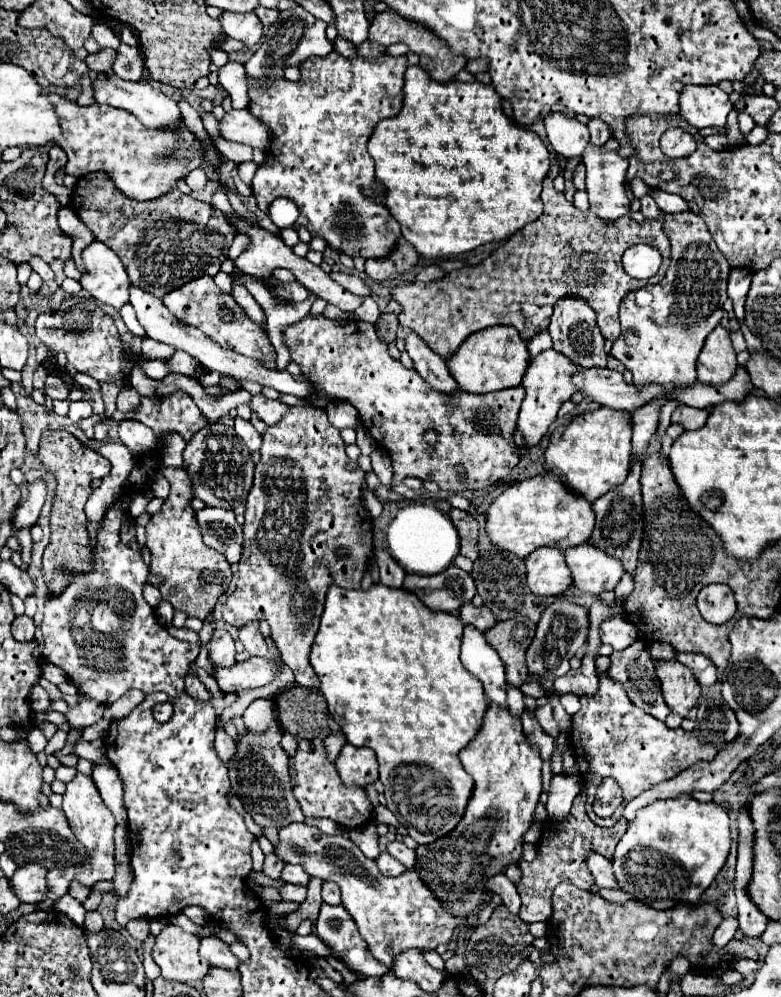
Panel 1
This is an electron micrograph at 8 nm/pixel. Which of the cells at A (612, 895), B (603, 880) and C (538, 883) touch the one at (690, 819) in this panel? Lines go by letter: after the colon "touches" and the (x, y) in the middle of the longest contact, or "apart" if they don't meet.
A: touches (627, 892)
B: touches (612, 873)
C: touches (620, 839)

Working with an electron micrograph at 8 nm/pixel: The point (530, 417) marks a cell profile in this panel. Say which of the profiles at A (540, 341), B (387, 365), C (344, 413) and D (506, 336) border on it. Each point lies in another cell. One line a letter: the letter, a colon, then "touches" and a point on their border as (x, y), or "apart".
A: touches (541, 352)
B: touches (520, 404)
C: apart
D: touches (525, 370)

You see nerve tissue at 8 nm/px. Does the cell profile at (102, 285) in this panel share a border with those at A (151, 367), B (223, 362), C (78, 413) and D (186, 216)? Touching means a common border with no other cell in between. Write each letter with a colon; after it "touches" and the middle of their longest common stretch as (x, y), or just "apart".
A: apart
B: touches (128, 292)
C: apart
D: touches (118, 258)

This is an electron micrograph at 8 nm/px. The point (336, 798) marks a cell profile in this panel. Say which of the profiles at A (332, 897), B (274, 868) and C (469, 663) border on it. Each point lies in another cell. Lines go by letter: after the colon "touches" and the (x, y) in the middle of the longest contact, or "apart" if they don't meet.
A: apart
B: apart
C: apart

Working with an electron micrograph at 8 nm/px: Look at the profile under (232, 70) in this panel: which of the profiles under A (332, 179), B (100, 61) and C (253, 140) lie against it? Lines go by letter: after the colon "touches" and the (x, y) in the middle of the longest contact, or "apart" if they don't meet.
A: touches (248, 93)
B: apart
C: touches (240, 108)

